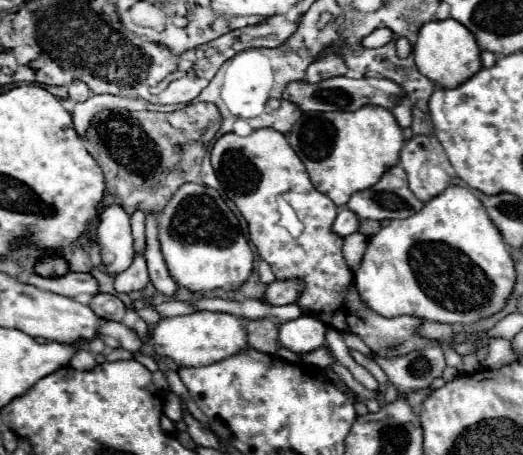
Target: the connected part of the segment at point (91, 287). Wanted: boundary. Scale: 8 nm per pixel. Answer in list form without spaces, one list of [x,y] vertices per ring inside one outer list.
[[[66,273],[62,277],[40,277],[40,275],[30,275],[28,285],[34,285],[44,291],[52,291],[64,297],[76,297],[82,293],[94,295],[98,293],[98,283],[90,273]]]

